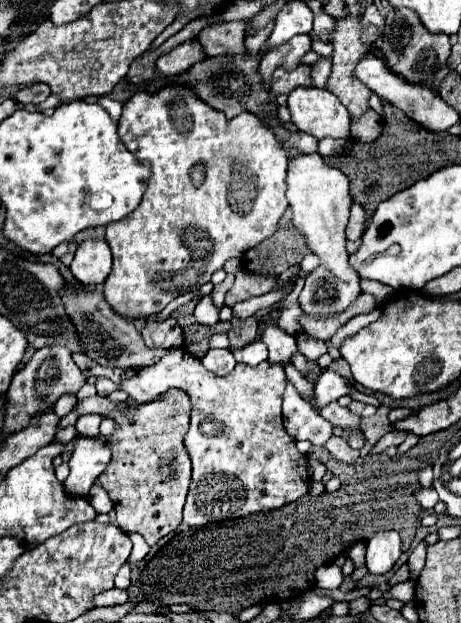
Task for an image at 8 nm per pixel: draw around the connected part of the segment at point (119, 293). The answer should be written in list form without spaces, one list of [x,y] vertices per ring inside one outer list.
[[[181,84],[163,86],[155,92],[137,90],[123,104],[119,136],[127,150],[137,156],[137,162],[151,166],[149,188],[141,204],[129,216],[107,224],[113,270],[105,280],[103,294],[121,316],[141,318],[159,314],[171,300],[183,294],[185,288],[199,288],[201,282],[209,282],[211,274],[219,270],[225,260],[239,258],[269,238],[287,210],[287,153],[275,140],[273,130],[251,112],[241,112],[229,120],[223,112],[209,108],[189,86]]]

